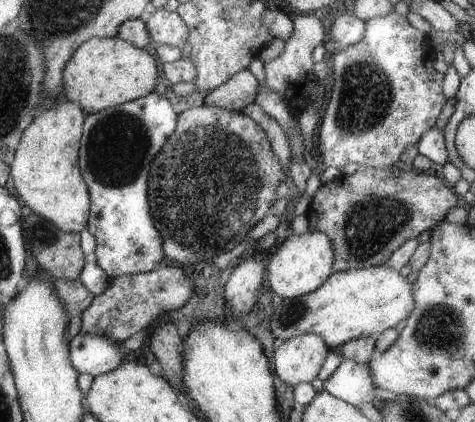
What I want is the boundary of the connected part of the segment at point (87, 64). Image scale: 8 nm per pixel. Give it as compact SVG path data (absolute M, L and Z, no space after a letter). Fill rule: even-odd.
M135 18L125 21L119 28L117 36L112 38L93 38L86 41L75 53L75 57L67 62L64 69L66 99L78 103L87 115L103 111L105 108L118 106L128 101L139 99L155 91L157 77L159 77L159 65L157 59L147 53L145 48L154 47L146 20Z

